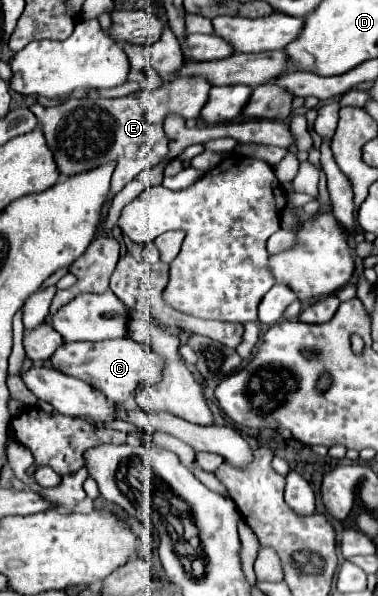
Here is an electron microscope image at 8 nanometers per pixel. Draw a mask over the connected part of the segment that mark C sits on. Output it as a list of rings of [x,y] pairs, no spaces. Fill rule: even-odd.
[[[129,338],[100,341],[63,342],[51,356],[53,368],[87,382],[89,386],[101,390],[111,402],[129,402],[135,398],[139,386],[151,386],[161,380],[163,360]]]

